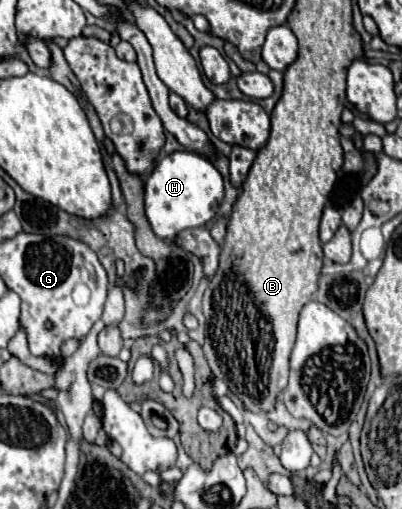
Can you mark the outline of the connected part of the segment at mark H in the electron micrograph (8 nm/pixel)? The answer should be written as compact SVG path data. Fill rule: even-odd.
M191 151L165 155L145 181L145 213L153 233L171 241L179 231L207 225L223 199L223 177L205 157Z

